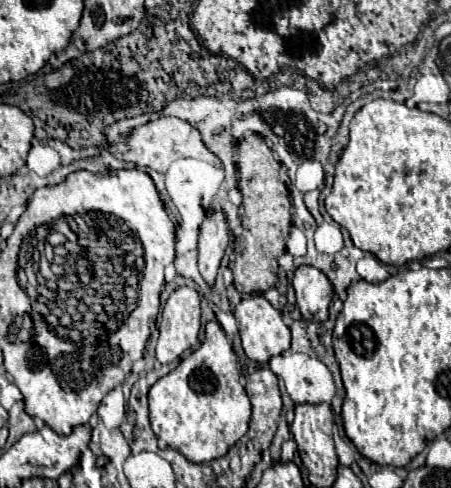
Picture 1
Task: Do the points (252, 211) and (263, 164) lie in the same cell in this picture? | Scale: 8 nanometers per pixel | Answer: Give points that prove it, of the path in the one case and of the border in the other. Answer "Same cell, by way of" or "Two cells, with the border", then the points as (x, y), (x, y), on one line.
Same cell, by way of (257, 188)

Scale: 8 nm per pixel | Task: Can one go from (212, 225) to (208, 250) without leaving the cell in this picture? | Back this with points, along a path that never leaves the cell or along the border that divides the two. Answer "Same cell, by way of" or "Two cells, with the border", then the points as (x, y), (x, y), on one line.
Same cell, by way of (211, 238)

